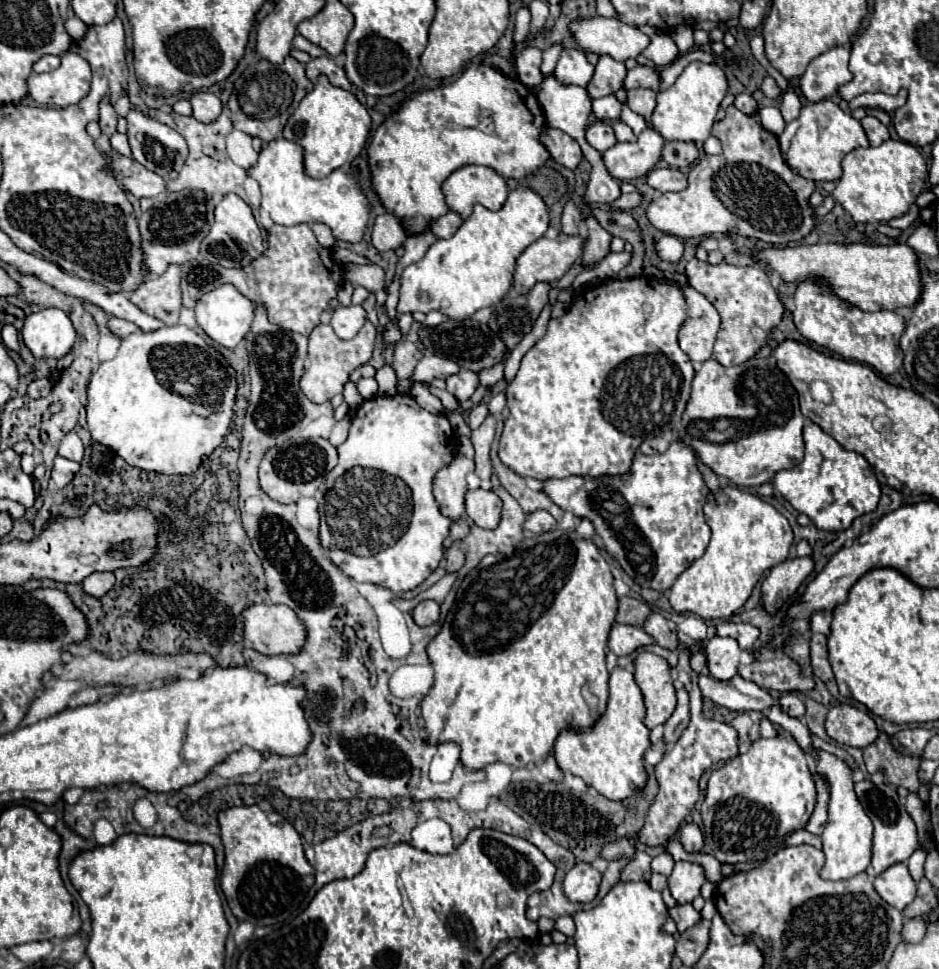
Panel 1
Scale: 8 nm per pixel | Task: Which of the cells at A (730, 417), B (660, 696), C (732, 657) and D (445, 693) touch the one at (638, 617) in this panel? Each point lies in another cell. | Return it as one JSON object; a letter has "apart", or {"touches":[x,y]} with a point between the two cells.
{"A":"apart","B":"apart","C":"apart","D":{"touches":[617,609]}}

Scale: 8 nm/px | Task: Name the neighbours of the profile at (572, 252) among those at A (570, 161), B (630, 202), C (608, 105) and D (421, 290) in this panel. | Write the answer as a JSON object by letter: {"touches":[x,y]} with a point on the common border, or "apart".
{"A":"apart","B":"apart","C":"apart","D":{"touches":[519,255]}}

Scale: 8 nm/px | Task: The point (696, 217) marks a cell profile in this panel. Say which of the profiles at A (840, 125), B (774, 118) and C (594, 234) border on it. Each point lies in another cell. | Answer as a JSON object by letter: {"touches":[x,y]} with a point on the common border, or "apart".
{"A":{"touches":[789,165]},"B":{"touches":[764,127]},"C":"apart"}

